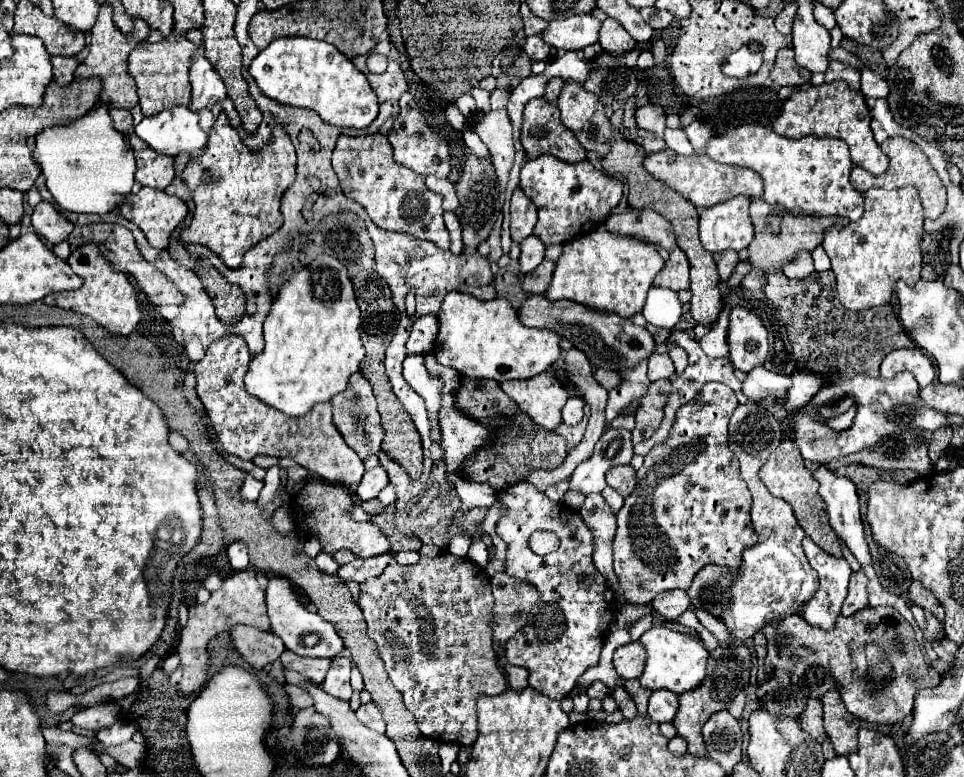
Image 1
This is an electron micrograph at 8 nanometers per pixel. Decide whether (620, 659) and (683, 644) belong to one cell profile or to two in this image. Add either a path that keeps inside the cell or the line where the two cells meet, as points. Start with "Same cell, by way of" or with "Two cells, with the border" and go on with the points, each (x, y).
Two cells, with the border (638, 642), (645, 648), (646, 651), (645, 666), (642, 675), (639, 678)

